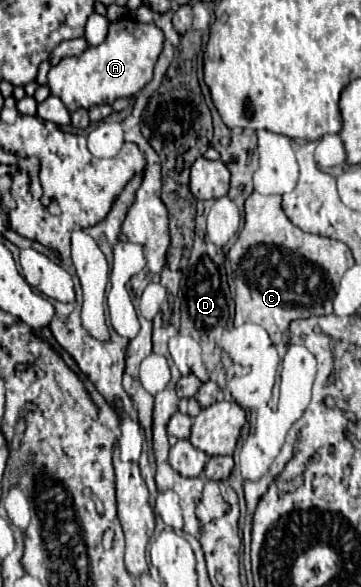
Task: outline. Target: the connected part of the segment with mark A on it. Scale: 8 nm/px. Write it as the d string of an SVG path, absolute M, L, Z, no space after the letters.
M132 16L120 18L110 24L108 36L102 44L90 46L80 56L72 56L50 68L50 94L58 96L70 112L78 108L90 110L98 104L112 104L116 98L130 98L152 80L152 72L162 52L162 44L164 34L154 24L136 22Z

